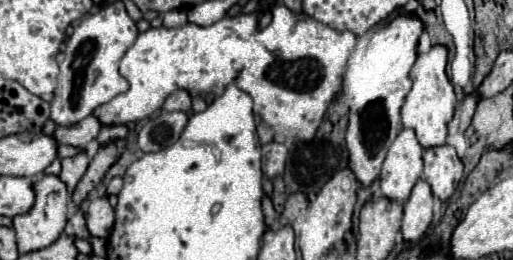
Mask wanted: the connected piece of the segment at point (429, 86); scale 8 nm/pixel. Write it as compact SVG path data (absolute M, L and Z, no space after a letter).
M434 45L428 53L418 55L410 71L412 89L402 105L402 125L416 131L418 141L424 149L446 143L446 135L448 135L446 125L452 119L452 111L456 105L456 95L446 75L446 65L448 65L448 49L444 45Z

